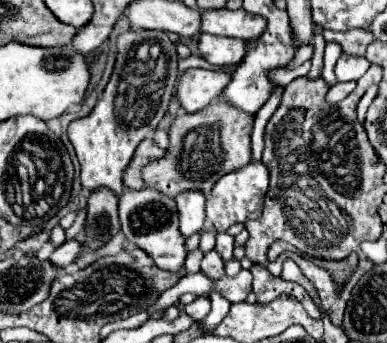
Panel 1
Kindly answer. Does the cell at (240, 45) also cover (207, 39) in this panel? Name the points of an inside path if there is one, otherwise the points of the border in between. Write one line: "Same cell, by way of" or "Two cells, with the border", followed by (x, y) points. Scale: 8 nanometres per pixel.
Same cell, by way of (224, 43)

